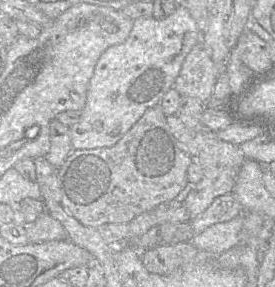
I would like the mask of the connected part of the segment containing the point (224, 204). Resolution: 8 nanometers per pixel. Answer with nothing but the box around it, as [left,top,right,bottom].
[190,192,247,237]

